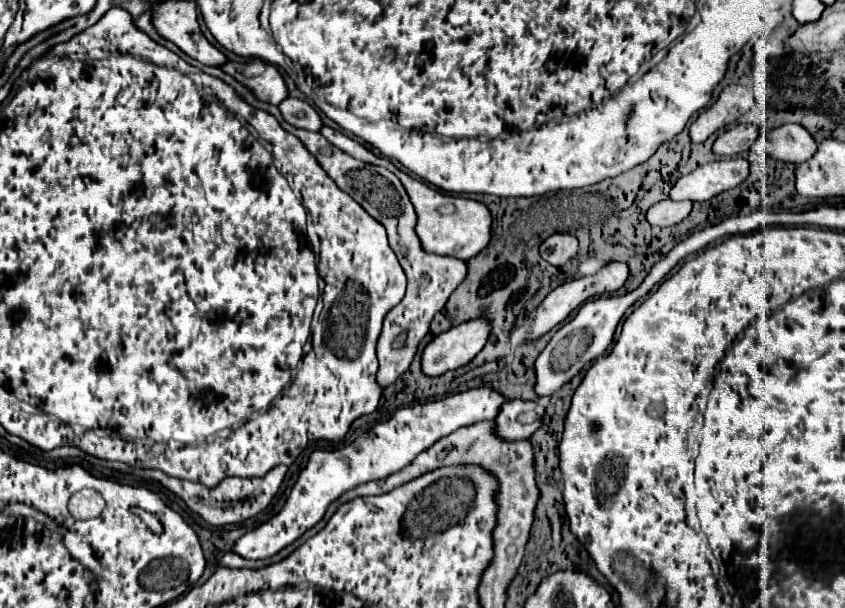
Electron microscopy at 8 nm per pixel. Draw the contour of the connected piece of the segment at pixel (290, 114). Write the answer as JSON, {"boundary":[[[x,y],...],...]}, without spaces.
{"boundary":[[[287,96],[277,108],[279,108],[283,120],[295,128],[305,128],[305,130],[317,132],[323,126],[317,110],[311,104],[307,104],[305,100]]]}

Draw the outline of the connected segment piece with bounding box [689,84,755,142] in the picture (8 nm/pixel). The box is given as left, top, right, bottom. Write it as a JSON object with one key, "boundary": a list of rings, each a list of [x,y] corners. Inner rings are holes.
{"boundary":[[[729,84],[721,90],[717,102],[697,116],[689,128],[691,142],[705,142],[719,128],[735,122],[755,104],[753,92],[739,84]]]}

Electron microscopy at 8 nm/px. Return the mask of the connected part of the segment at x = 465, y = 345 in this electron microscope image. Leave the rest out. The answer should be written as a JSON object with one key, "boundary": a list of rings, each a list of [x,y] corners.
{"boundary":[[[469,320],[469,324],[459,324],[457,328],[451,328],[449,332],[435,336],[423,350],[423,358],[421,358],[423,374],[441,376],[449,370],[455,370],[455,368],[471,362],[479,354],[479,350],[485,346],[487,336],[489,336],[489,324],[485,324],[485,320]]]}

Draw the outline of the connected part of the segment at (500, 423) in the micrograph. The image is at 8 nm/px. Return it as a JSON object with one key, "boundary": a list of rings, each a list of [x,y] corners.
{"boundary":[[[511,400],[501,404],[499,414],[495,416],[495,436],[505,442],[525,440],[529,438],[539,426],[545,408],[539,402],[523,402]]]}

